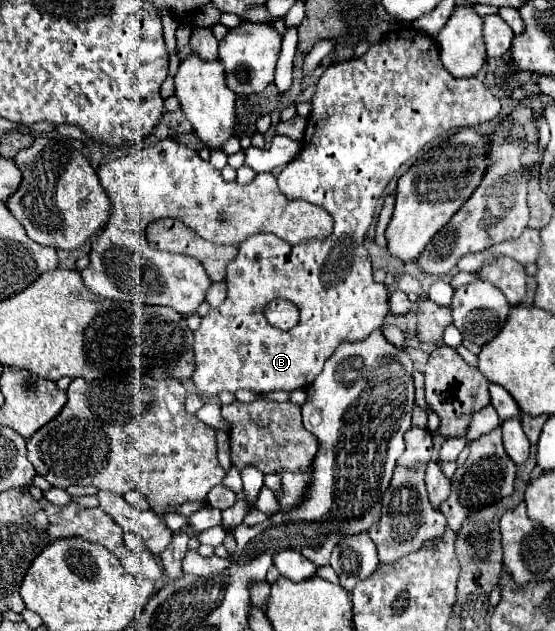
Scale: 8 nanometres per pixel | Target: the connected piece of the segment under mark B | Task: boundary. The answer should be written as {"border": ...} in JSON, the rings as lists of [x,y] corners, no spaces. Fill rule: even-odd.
{"border":[[[414,28],[390,32],[380,42],[372,44],[360,58],[336,62],[324,70],[318,80],[312,100],[306,134],[300,154],[282,170],[278,186],[286,198],[308,200],[322,206],[334,220],[334,230],[326,240],[312,238],[290,246],[274,234],[250,236],[238,244],[238,256],[226,268],[226,300],[210,308],[194,332],[196,370],[192,382],[202,398],[214,398],[222,390],[236,392],[238,388],[258,394],[274,390],[308,388],[322,372],[324,362],[342,342],[358,342],[378,330],[388,314],[388,292],[384,284],[376,284],[372,276],[370,256],[364,238],[374,218],[374,208],[392,176],[430,140],[452,130],[480,126],[500,114],[500,100],[476,76],[456,78],[440,60],[438,44],[432,36]],[[270,300],[290,300],[300,310],[298,324],[284,332],[268,324],[264,308]]]}

